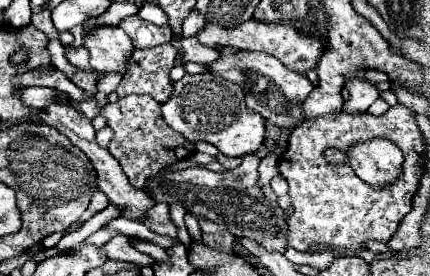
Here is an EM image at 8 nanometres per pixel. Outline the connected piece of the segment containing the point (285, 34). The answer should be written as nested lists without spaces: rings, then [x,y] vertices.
[[[247,20],[245,24],[239,24],[237,28],[217,28],[217,24],[205,24],[203,30],[197,32],[197,40],[201,40],[201,44],[207,46],[231,46],[235,50],[259,50],[259,52],[267,52],[275,58],[279,58],[285,66],[293,68],[295,72],[309,72],[311,68],[317,66],[319,56],[323,54],[323,44],[315,38],[303,36],[297,30],[293,30],[287,24],[263,24],[257,20]]]

